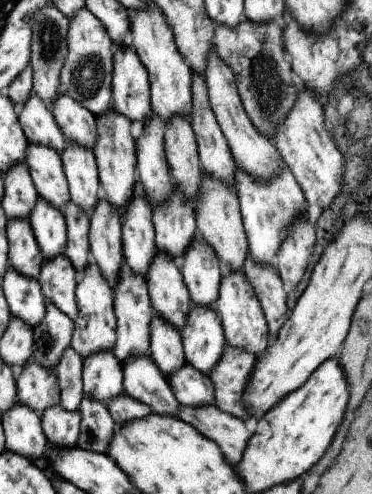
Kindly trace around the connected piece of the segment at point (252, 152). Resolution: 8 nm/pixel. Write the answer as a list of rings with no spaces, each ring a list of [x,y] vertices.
[[[212,43],[207,53],[203,78],[207,87],[207,98],[210,109],[220,126],[222,135],[227,141],[235,165],[247,171],[253,178],[270,179],[274,177],[284,165],[276,148],[268,141],[268,137],[257,132],[250,118],[244,111],[240,96],[235,86],[235,77],[230,66],[217,54]]]

